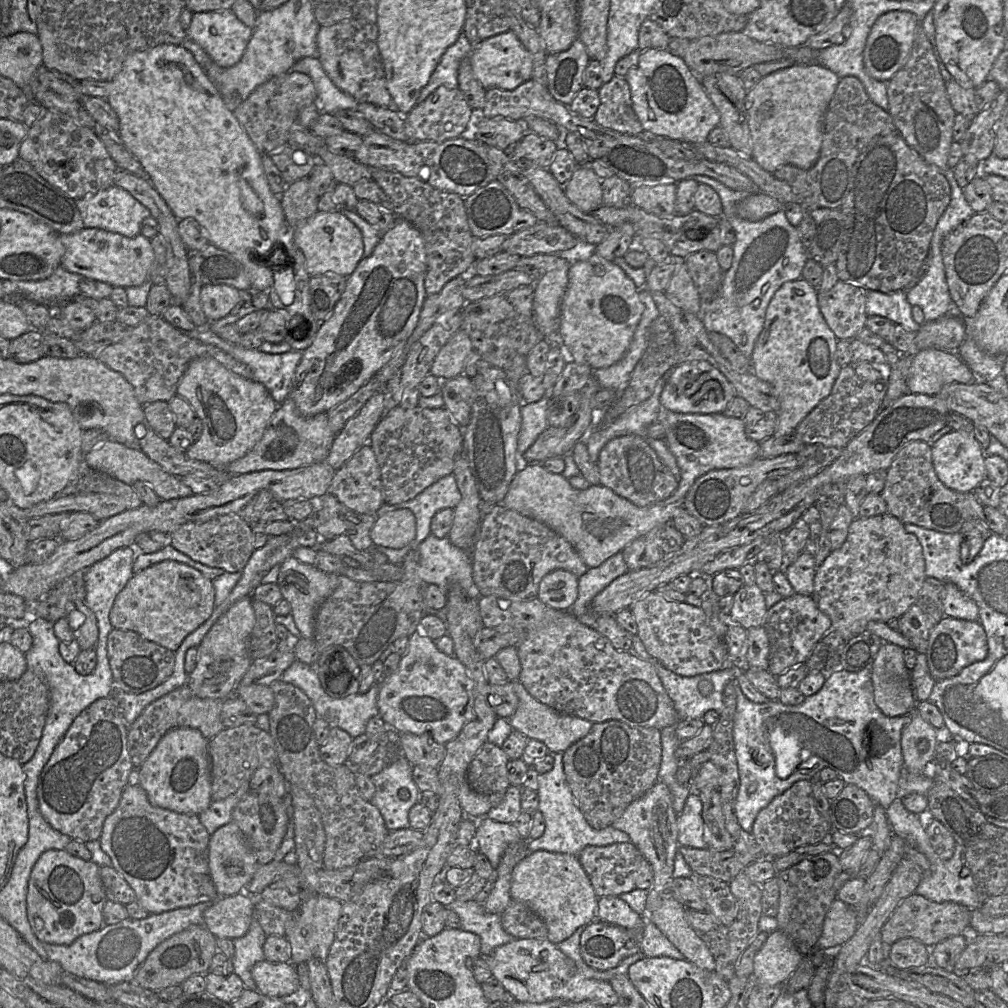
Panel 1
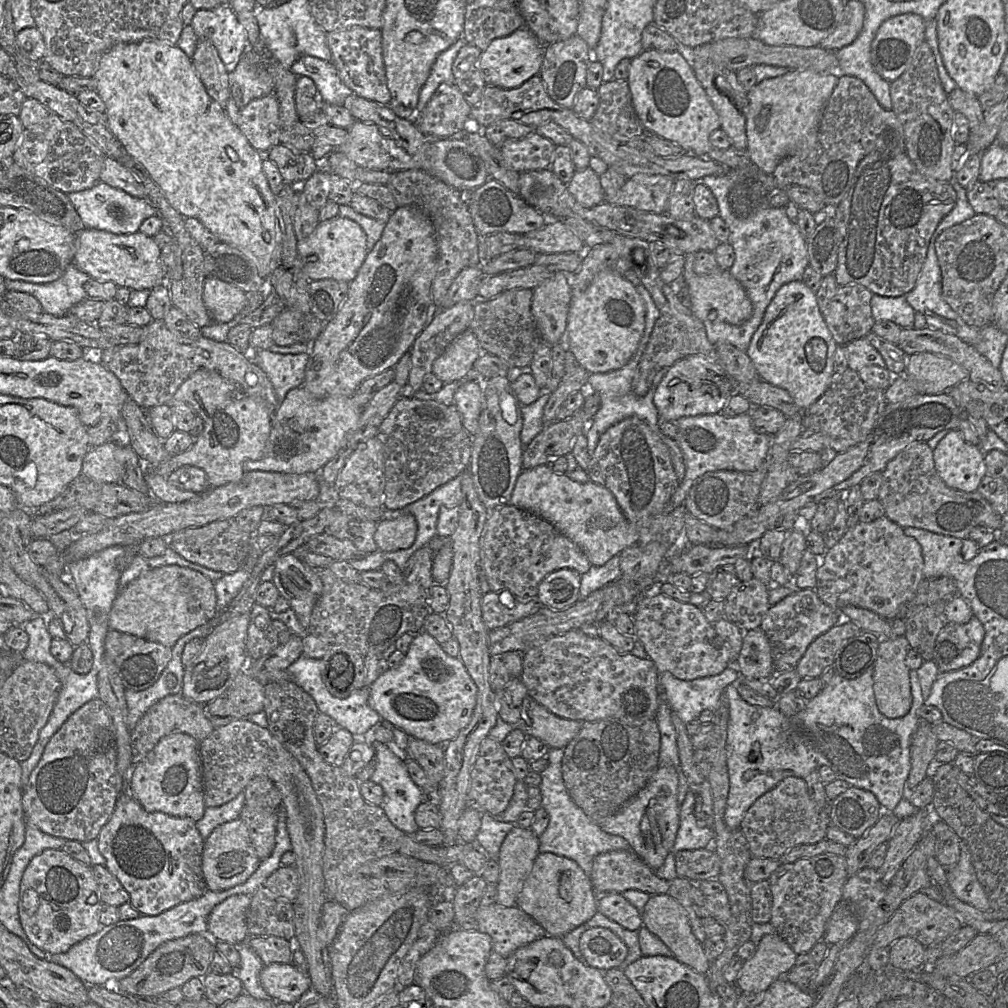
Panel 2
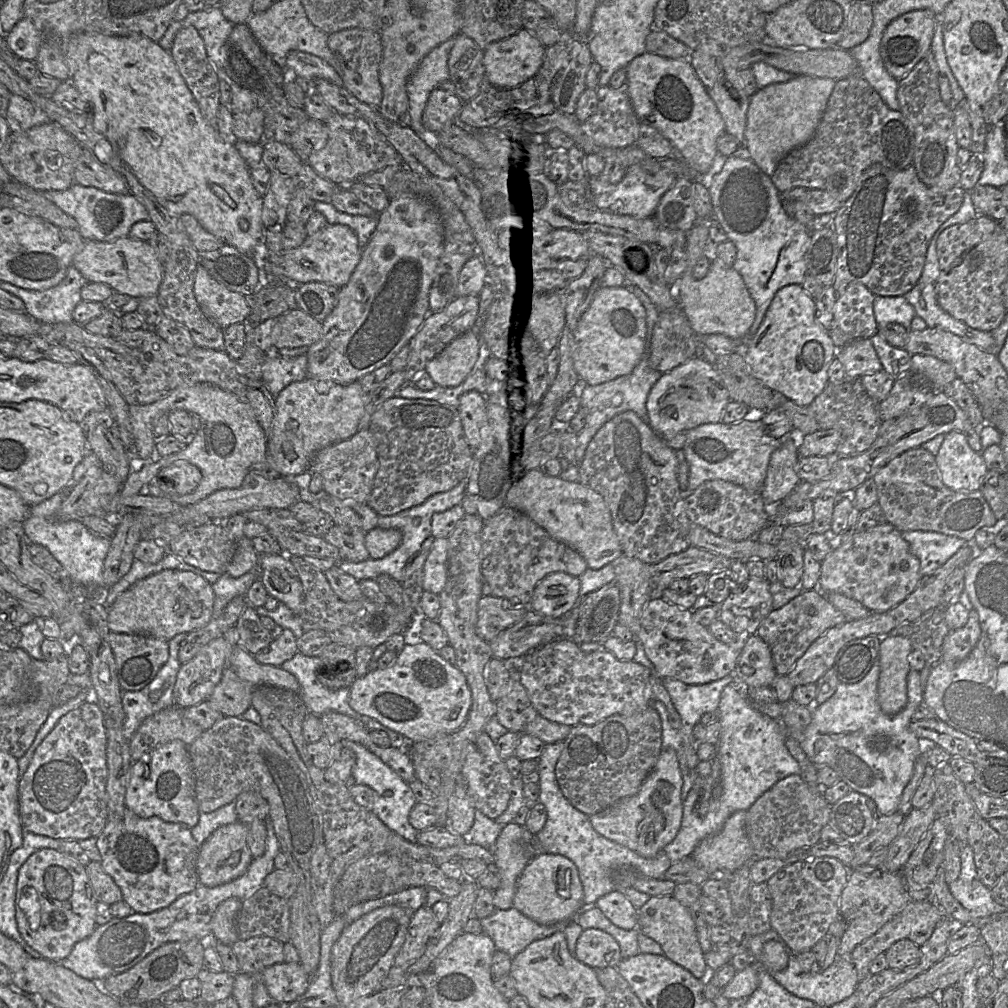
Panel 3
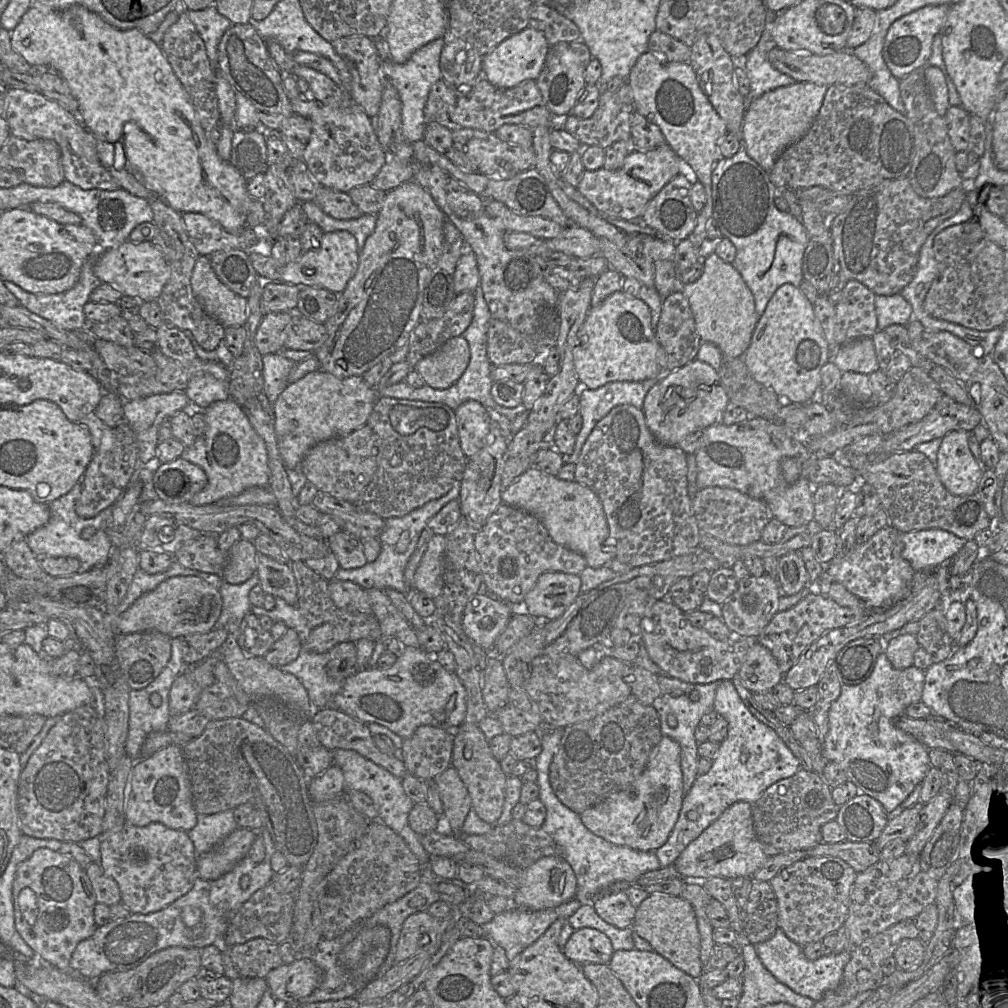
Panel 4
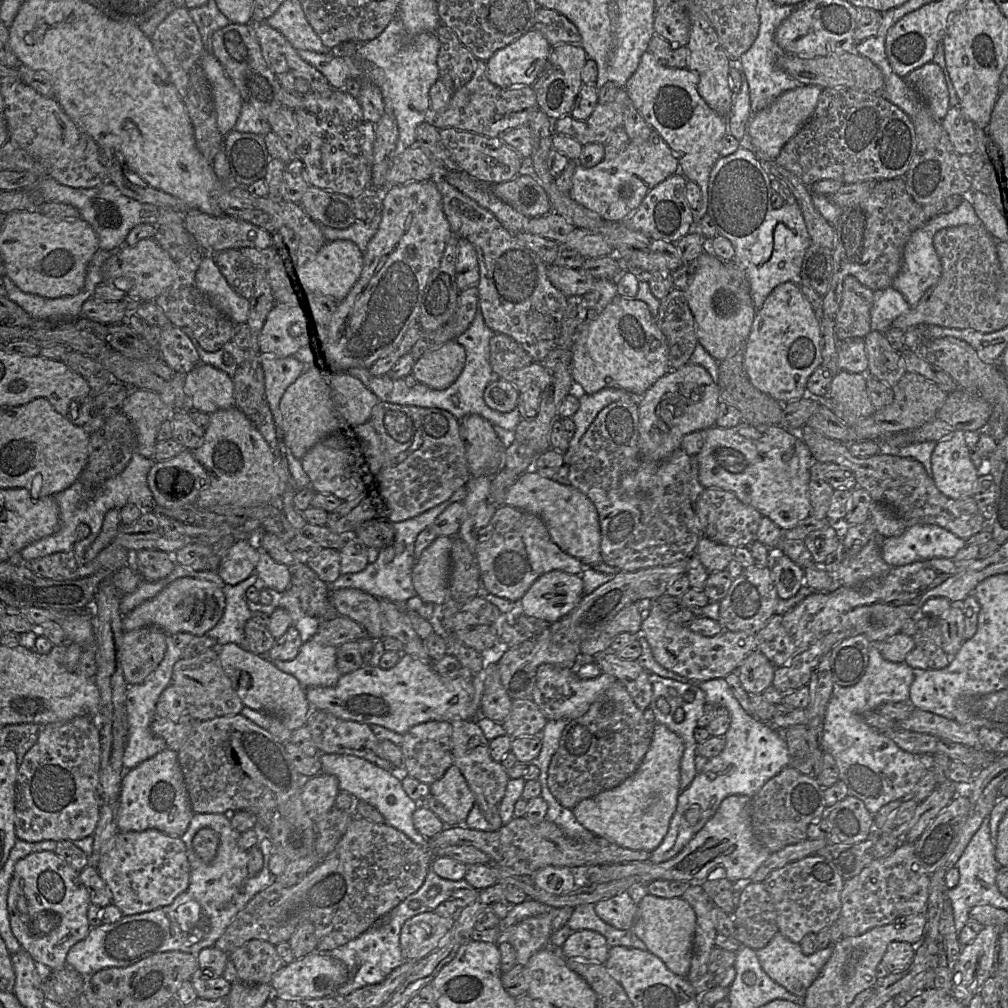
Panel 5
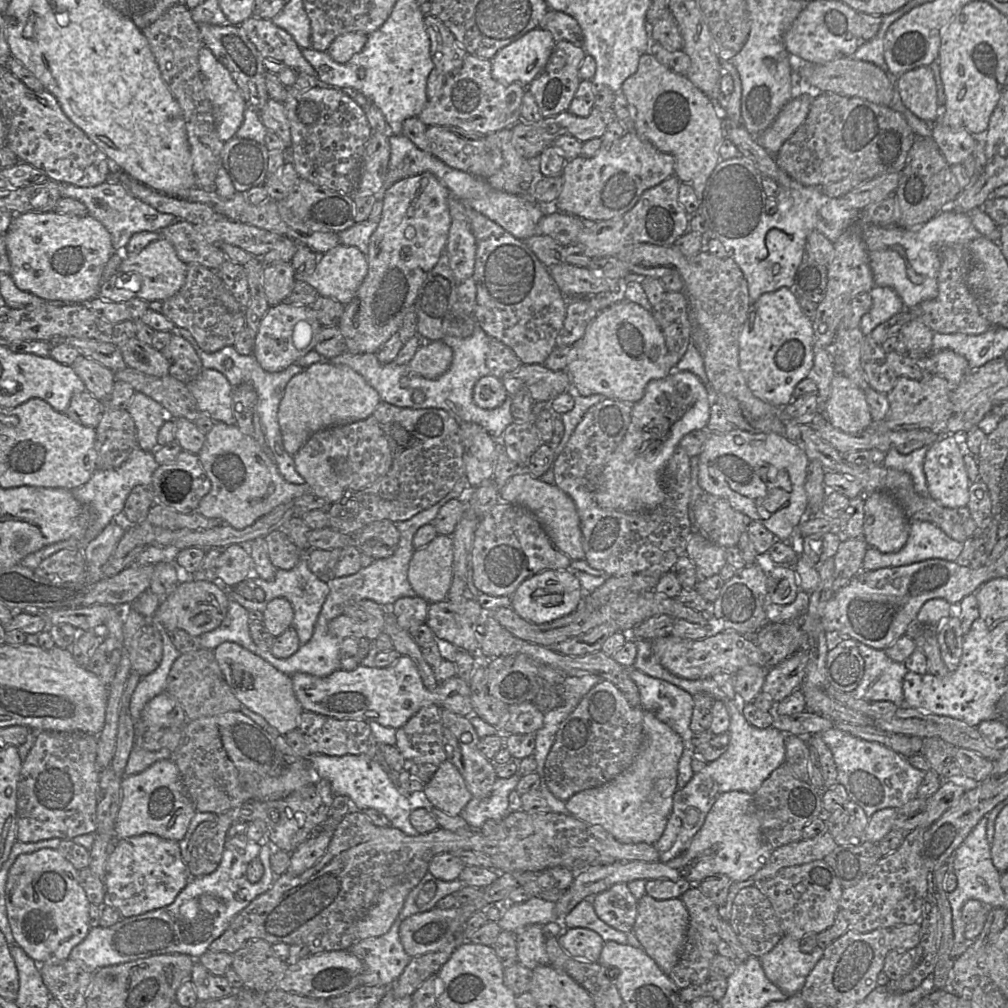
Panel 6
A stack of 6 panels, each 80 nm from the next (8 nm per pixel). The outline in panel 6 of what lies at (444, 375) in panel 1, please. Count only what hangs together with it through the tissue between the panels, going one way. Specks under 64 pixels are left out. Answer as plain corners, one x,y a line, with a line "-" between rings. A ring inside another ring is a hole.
442,341
424,342
409,363
409,370
426,379
434,380
443,375
453,359
451,347

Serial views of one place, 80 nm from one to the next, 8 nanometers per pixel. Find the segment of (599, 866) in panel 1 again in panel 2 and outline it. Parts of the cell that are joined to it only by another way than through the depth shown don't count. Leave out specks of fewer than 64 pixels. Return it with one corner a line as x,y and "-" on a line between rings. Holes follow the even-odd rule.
617,850
597,855
590,881
598,895
638,890
649,895
667,894
670,883
660,879
634,851

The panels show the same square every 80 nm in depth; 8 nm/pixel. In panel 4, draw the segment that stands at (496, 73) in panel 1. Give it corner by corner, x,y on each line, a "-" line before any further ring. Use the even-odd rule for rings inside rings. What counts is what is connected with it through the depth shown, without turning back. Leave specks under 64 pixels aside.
531,27
509,37
482,58
482,72
499,89
510,89
528,80
537,80
550,49
544,33

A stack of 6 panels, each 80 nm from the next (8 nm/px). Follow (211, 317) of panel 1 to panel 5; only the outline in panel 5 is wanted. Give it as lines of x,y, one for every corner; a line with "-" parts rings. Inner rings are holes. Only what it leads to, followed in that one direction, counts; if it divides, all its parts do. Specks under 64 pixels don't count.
205,254
196,273
196,284
210,303
235,324
246,323
250,301
236,293
217,268
213,255

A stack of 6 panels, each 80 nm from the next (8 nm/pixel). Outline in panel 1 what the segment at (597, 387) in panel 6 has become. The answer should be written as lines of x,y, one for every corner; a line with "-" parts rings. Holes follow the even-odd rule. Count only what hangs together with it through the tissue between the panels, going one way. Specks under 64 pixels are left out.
594,253
586,260
572,261
558,330
566,355
593,370
618,362
627,352
644,311
639,292
619,266

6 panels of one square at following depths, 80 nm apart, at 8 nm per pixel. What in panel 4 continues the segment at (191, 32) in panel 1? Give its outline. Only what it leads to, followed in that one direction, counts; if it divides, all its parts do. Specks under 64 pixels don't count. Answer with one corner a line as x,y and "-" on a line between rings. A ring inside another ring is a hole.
216,5
203,10
187,10
186,13
204,41
212,66
220,71
218,64
218,45
225,31
234,24
219,13

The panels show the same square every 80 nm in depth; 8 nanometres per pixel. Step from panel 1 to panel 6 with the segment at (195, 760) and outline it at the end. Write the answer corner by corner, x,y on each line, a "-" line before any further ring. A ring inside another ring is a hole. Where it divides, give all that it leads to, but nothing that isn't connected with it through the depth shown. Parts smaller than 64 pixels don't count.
162,759
138,774
122,778
121,804
114,824
114,836
120,840
150,833
179,842
195,813
173,759

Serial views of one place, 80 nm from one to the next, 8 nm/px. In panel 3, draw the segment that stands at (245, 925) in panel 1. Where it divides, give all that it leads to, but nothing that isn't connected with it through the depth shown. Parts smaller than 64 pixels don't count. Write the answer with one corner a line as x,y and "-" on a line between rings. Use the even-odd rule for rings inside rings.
229,898
216,909
210,922
213,937
226,945
233,945
238,941
235,923
242,906
242,900

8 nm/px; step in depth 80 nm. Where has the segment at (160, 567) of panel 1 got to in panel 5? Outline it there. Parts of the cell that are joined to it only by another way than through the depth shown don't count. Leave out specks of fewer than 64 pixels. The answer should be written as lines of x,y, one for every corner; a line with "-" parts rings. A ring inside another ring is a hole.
182,577
167,585
154,598
145,601
123,616
122,627
124,631
130,631
145,626
154,626
163,630
167,635
177,633
206,635
221,619
226,606
225,601
223,589
215,583

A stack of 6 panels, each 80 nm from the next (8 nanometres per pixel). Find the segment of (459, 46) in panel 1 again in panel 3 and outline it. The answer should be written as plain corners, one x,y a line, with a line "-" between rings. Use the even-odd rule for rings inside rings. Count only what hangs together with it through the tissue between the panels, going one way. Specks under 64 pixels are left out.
453,37
432,49
406,83
409,99
407,124
418,135
428,135
422,124
423,112
434,87
449,79
448,57
454,43

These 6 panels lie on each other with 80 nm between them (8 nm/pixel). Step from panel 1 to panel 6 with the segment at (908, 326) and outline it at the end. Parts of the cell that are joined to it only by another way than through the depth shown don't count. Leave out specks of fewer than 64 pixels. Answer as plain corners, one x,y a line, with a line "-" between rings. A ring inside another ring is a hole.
875,285
869,293
872,297
872,306
860,322
860,329
865,336
905,309
902,299
890,287

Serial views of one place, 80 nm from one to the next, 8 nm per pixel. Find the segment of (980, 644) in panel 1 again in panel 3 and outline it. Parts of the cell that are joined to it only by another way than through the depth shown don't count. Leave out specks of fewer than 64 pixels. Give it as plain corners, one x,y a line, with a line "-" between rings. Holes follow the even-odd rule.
969,610
967,623
956,630
949,631
942,644
942,659
944,662
959,662
964,660
978,643
981,628
977,611

